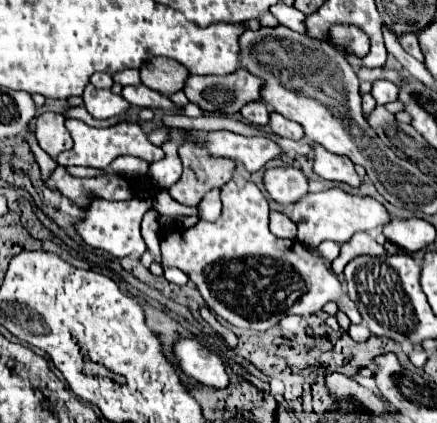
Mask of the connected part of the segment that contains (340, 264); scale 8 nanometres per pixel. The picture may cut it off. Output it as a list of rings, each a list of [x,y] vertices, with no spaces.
[[[356,233],[350,241],[342,243],[342,251],[340,255],[332,261],[332,271],[336,275],[340,275],[346,267],[346,263],[358,255],[386,255],[386,249],[382,245],[378,245],[368,233]]]

